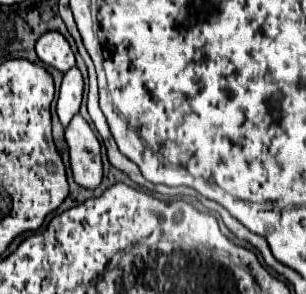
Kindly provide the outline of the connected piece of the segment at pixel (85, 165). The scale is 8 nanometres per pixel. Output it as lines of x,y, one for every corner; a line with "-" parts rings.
76,114
65,129
65,140
70,150
70,168
76,184
86,190
98,188
102,182
100,142
80,114

